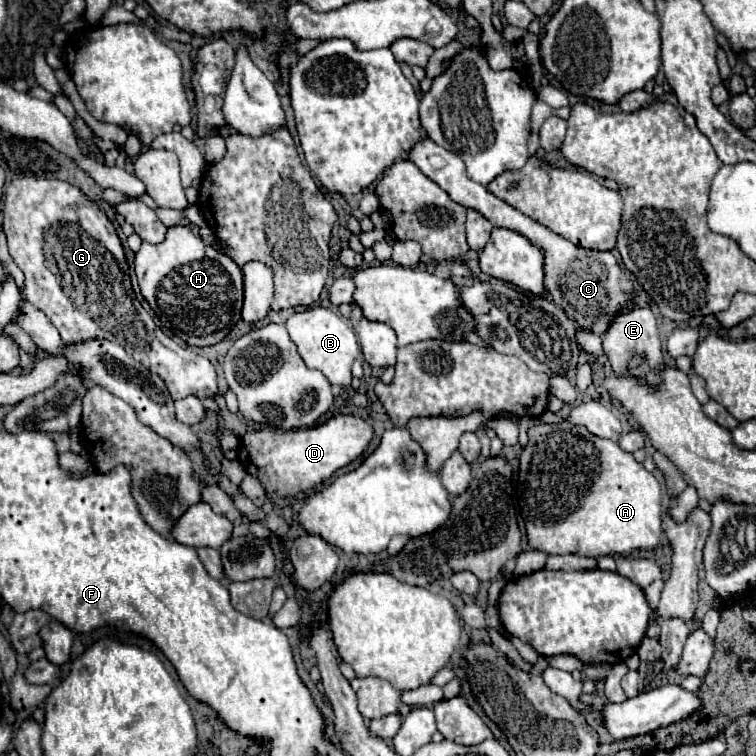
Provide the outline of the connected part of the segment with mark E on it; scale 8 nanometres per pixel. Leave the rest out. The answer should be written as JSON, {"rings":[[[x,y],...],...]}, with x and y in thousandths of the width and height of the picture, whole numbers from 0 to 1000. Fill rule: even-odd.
{"rings":[[[839,399],[828,402],[812,418],[812,423],[807,426],[802,442],[796,444],[796,458],[799,458],[799,471],[807,476],[810,489],[815,495],[828,495],[831,492],[828,481],[836,474],[836,468],[841,468],[841,466],[852,466],[857,471],[857,479],[860,479],[862,489],[876,487],[876,458],[873,458],[873,450],[870,450],[868,421],[865,421],[860,407],[849,407],[849,405],[839,402]]]}

